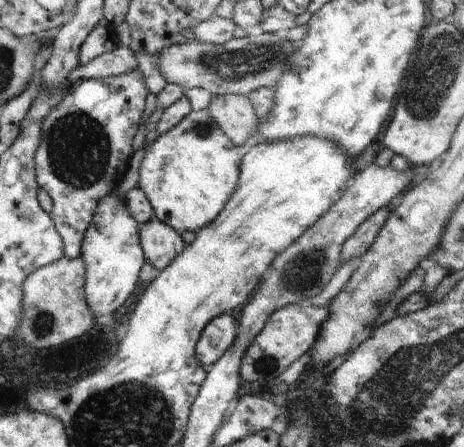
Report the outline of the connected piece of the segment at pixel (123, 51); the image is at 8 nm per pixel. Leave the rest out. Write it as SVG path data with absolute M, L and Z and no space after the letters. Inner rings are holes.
M118 43L115 50L99 55L88 65L79 65L72 71L70 79L77 83L89 79L116 77L132 70L138 70L135 53L129 47Z

